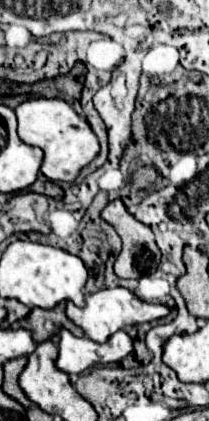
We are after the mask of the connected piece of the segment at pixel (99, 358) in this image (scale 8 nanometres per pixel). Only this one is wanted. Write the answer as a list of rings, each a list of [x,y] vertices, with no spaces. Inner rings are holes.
[[[65,327],[59,331],[57,369],[65,373],[83,373],[93,365],[121,361],[133,351],[133,341],[125,331],[113,333],[105,343],[95,343],[87,337],[75,337]]]

